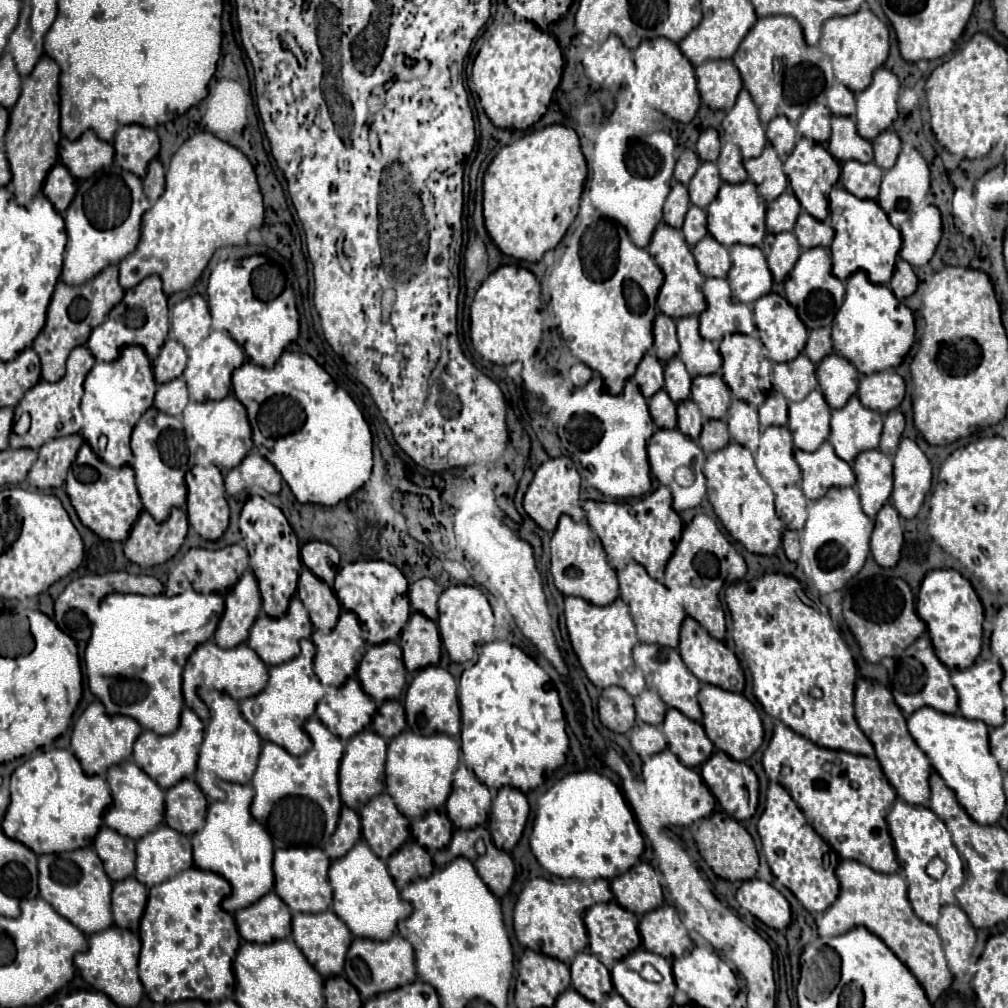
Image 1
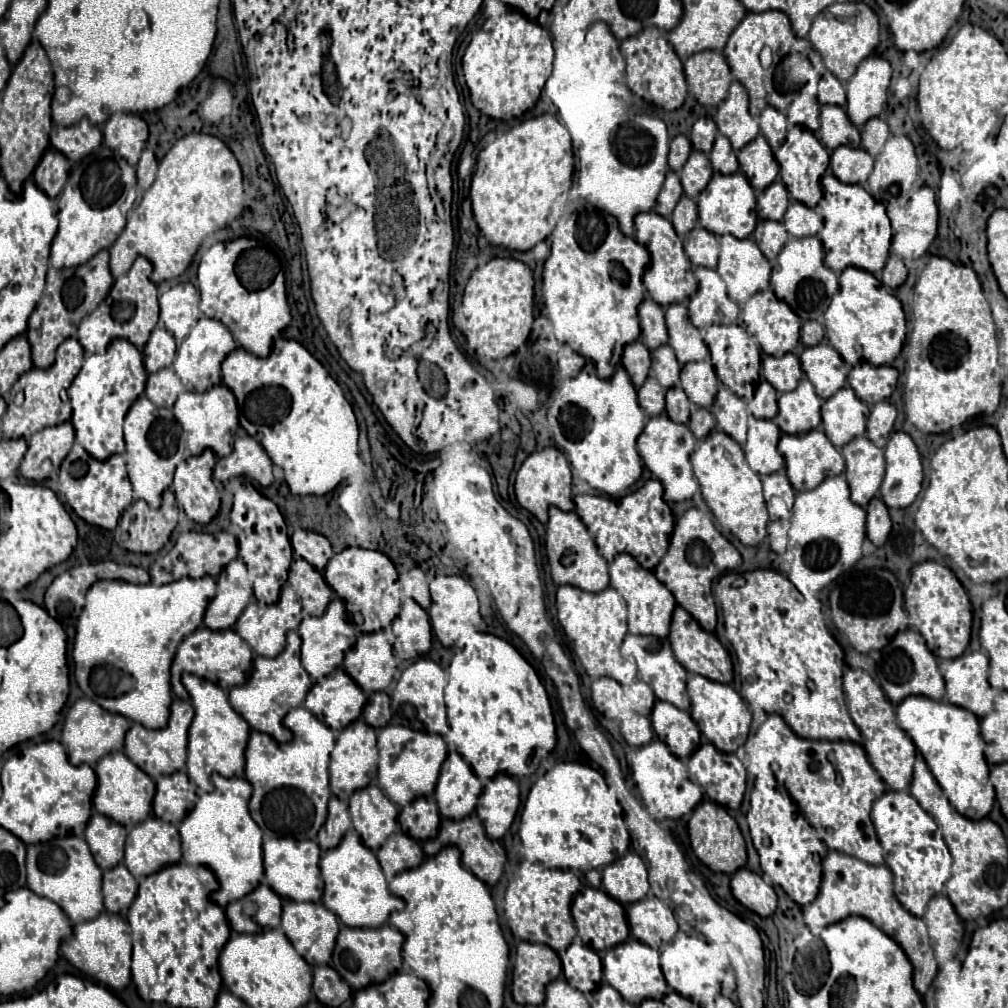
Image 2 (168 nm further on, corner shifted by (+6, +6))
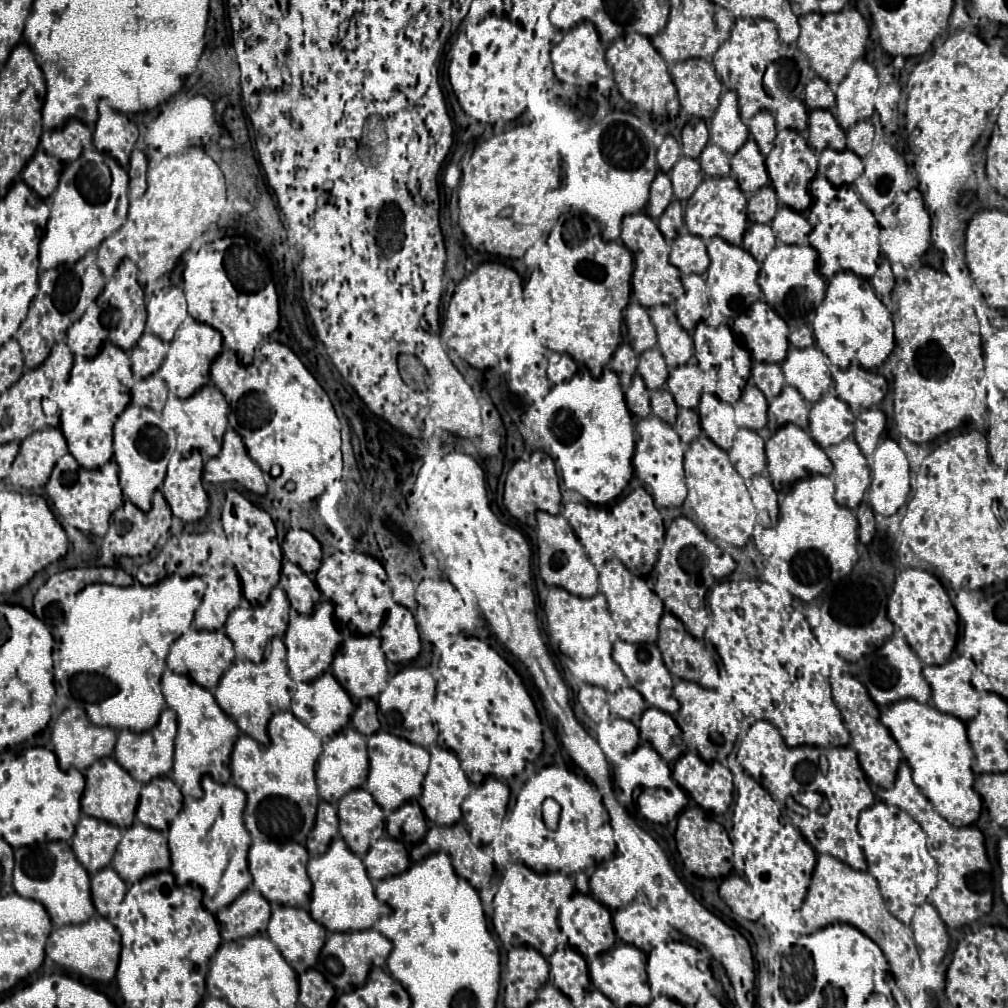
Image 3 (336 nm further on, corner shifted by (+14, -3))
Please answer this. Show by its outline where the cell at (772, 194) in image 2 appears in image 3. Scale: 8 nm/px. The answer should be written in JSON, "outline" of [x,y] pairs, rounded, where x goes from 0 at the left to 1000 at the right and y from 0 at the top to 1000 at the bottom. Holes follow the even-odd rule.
{"outline":[[[760,184],[750,189],[748,195],[742,199],[742,217],[746,221],[764,221],[772,209],[772,195],[770,189]]]}

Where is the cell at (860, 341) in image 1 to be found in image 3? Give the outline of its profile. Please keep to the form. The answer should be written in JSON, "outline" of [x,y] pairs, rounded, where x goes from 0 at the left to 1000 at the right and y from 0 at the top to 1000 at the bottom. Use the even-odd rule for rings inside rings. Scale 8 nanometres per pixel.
{"outline":[[[833,269],[819,287],[819,297],[812,305],[808,318],[808,340],[829,364],[841,364],[845,358],[859,366],[873,364],[887,346],[887,322],[879,303],[869,295],[861,277]]]}

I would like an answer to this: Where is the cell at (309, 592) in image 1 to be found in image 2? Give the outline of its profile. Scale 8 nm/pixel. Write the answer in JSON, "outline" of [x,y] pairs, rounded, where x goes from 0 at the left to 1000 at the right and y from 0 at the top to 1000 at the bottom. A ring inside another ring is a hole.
{"outline":[[[294,554],[288,563],[288,579],[294,585],[302,607],[308,611],[319,611],[323,607],[329,585],[323,579],[321,571],[312,565],[312,562],[300,554]]]}

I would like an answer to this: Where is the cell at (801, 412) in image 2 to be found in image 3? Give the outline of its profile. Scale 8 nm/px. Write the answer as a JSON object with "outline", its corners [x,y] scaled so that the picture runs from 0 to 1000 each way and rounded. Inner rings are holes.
{"outline":[[[778,384],[774,392],[764,398],[762,404],[762,428],[770,428],[776,420],[792,420],[792,424],[802,424],[802,404],[788,388],[788,384]]]}

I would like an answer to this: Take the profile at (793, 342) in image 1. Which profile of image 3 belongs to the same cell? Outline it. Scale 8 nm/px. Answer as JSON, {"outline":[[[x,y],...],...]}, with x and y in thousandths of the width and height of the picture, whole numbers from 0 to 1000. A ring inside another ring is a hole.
{"outline":[[[748,301],[728,318],[728,330],[750,358],[776,360],[782,348],[782,322],[760,301]]]}

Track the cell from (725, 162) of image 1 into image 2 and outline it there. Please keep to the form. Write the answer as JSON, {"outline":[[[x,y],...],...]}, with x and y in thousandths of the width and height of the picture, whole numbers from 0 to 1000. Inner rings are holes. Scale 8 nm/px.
{"outline":[[[712,135],[708,141],[708,147],[704,151],[706,167],[714,173],[728,173],[732,171],[732,155],[724,145],[724,139],[720,135]]]}

